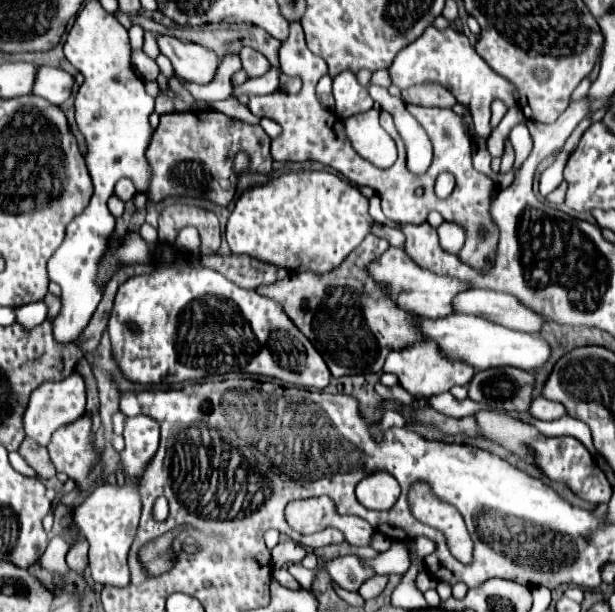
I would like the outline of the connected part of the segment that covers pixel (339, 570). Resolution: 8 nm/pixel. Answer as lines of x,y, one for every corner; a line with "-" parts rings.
337,556
333,560
329,560
323,568
325,572
329,572
331,578
335,578
335,582
345,588
345,590
353,590
357,592
359,586
373,576
371,570
365,570
359,562
359,556

